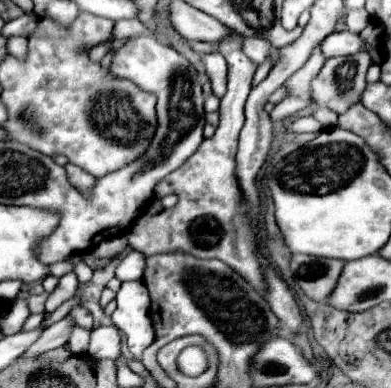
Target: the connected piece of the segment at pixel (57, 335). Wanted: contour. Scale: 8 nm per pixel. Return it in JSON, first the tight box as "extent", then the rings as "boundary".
{"extent":[25,316,75,358],"boundary":[[[65,316],[63,320],[59,320],[59,322],[51,324],[49,328],[45,328],[41,338],[25,352],[25,358],[37,356],[41,352],[47,352],[47,350],[53,350],[53,348],[59,348],[59,346],[65,346],[67,340],[69,340],[73,324],[75,324],[75,320],[71,316]]]}

